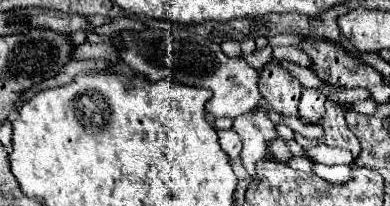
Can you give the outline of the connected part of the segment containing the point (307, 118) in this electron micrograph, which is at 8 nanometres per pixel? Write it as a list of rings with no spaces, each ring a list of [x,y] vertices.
[[[303,88],[301,102],[299,102],[299,116],[303,122],[315,122],[319,124],[321,116],[325,114],[323,104],[327,96],[319,88]]]

